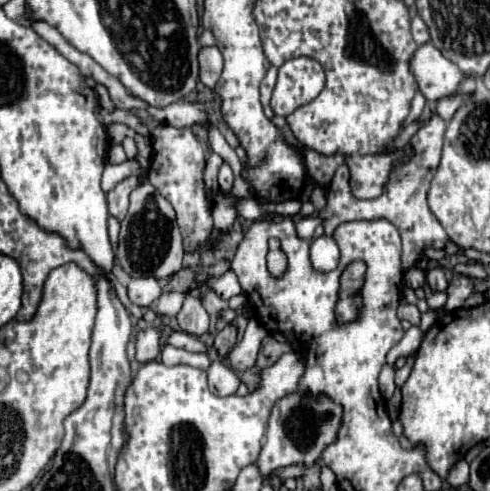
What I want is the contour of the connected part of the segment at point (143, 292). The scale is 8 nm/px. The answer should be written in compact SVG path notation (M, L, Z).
M131 279L127 285L127 293L133 305L149 307L161 295L161 285L157 279Z

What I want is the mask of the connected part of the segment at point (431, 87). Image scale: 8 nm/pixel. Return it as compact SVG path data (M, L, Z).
M433 43L419 45L411 63L411 73L415 75L415 81L419 85L419 91L429 99L437 101L441 97L447 97L457 91L459 83L463 81L461 71L455 63L445 59Z

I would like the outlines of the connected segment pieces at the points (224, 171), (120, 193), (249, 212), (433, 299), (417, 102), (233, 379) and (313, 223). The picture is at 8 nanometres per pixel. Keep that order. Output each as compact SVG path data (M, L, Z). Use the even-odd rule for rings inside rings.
M223 163L219 169L219 187L229 193L229 189L233 187L233 171L229 167L229 163Z
M135 175L127 177L125 181L121 181L115 189L111 189L107 193L109 213L115 215L117 219L123 219L125 217L125 211L127 211L127 205L129 205L129 193L131 193L133 187L137 187L137 177Z
M241 199L239 205L237 205L237 211L239 211L241 217L251 219L251 221L255 221L255 219L267 215L261 207L257 207L257 201L255 201L255 199Z
M427 280L425 281L425 291L427 291L427 303L429 303L429 307L439 309L439 307L443 307L443 305L445 305L447 295L445 295L445 293L431 293Z
M417 93L417 95L415 95L415 99L413 99L413 103L411 103L411 113L409 113L407 121L411 123L411 121L419 119L419 117L421 117L421 111L423 111L423 107L425 107L425 97L423 97L421 93Z
M213 361L211 367L207 369L207 375L209 375L209 389L219 397L233 395L241 383L237 373L225 361Z
M302 217L296 222L296 231L299 237L304 239L311 239L315 229L322 225L323 221L319 217Z

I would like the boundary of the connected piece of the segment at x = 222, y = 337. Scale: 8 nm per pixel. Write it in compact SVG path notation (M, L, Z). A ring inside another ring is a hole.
M229 323L217 337L215 337L215 347L221 355L227 355L237 343L237 327L233 323Z

